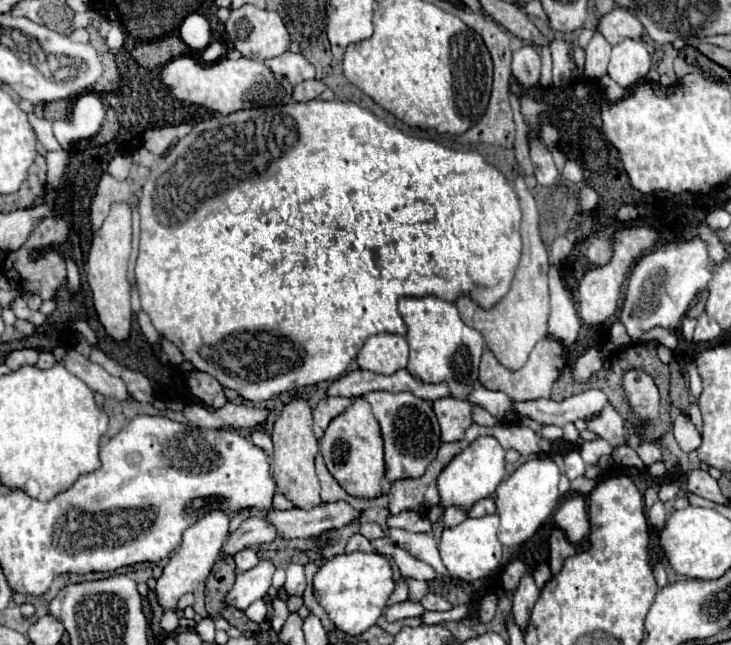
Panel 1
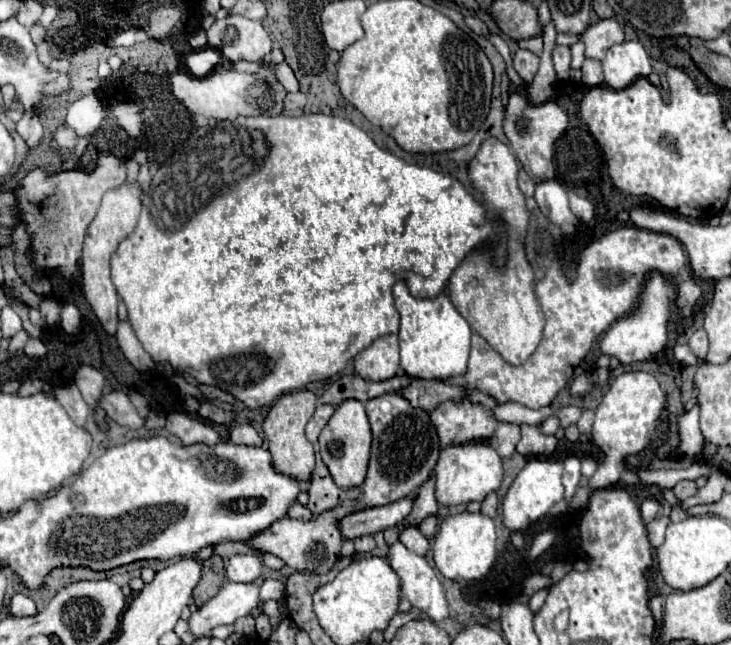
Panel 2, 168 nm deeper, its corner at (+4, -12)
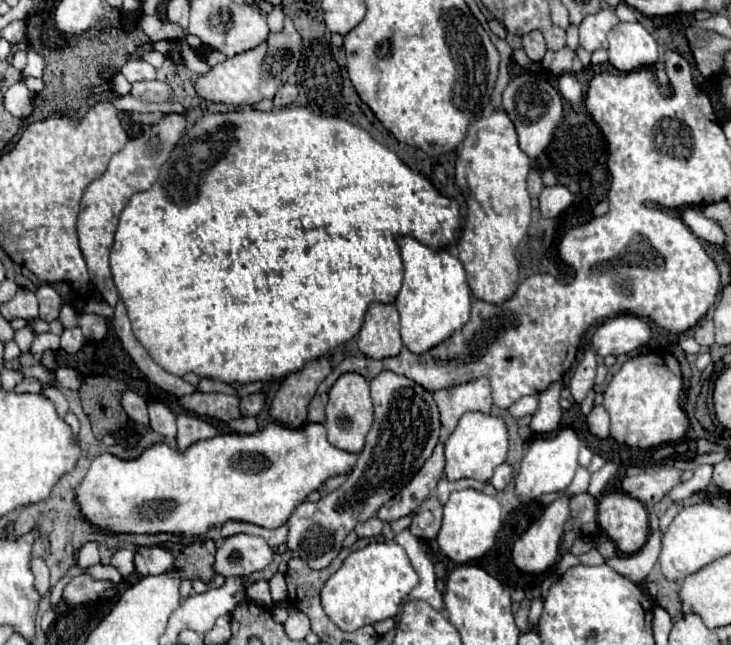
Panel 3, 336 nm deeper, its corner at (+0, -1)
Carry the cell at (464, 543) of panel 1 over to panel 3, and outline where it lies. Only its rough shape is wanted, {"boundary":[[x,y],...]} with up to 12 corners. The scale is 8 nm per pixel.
{"boundary":[[473,489],[443,505],[437,543],[459,565],[481,559],[501,529],[501,505]]}

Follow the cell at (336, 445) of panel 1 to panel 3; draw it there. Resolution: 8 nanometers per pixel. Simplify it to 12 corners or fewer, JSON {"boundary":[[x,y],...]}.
{"boundary":[[341,375],[329,391],[329,443],[357,455],[373,425],[369,381]]}

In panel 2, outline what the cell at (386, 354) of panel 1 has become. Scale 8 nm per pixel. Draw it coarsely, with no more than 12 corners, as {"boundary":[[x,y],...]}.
{"boundary":[[395,334],[355,356],[363,380],[389,380],[399,370]]}

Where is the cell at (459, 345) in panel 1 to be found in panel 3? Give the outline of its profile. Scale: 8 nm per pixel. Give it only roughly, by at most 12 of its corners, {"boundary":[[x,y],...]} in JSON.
{"boundary":[[413,237],[395,301],[401,339],[421,355],[463,329],[461,261]]}

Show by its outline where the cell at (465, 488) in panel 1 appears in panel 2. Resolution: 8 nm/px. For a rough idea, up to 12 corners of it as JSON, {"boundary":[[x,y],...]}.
{"boundary":[[449,444],[435,466],[435,498],[483,500],[503,480],[489,444]]}

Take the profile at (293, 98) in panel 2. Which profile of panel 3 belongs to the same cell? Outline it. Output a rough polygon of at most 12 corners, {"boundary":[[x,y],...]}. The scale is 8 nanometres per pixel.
{"boundary":[[289,83],[279,89],[273,103],[285,107],[295,103],[299,89]]}

